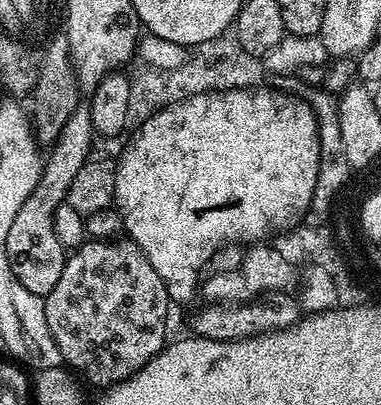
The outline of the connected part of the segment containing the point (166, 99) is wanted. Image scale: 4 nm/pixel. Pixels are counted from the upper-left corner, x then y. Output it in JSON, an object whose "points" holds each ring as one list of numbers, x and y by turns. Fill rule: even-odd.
{"points":[[231,46,226,52,226,57,220,58,214,61,212,64,204,62,200,58,189,59,185,64,174,69,151,69,144,68,144,71,134,74,130,79,130,86,128,92,128,109,127,117,125,118,125,124,129,131,134,131,144,121,147,121,152,114,158,112,160,109,166,108,168,105,172,105,173,100,180,98,180,96,186,98,187,92,192,90,196,93,202,93,208,84,218,84,218,86,232,86,232,84,240,84,243,88,255,88,259,87,264,81,264,74,266,75,265,63,254,55,248,54,243,48,237,46]]}

